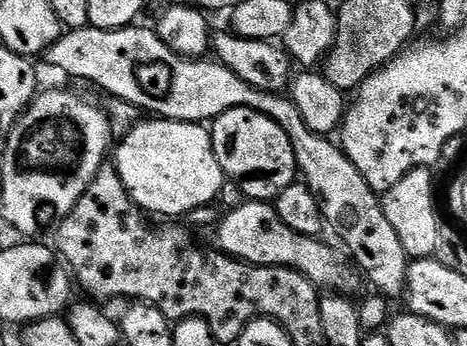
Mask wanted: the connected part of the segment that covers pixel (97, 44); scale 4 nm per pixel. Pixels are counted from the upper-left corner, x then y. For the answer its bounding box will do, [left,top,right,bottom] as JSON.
[46,26,410,300]

